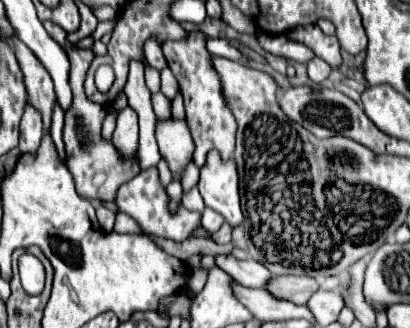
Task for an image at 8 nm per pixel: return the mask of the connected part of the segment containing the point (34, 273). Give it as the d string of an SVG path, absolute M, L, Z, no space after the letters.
M20 260L20 278L28 294L40 294L44 288L44 268L38 260Z

